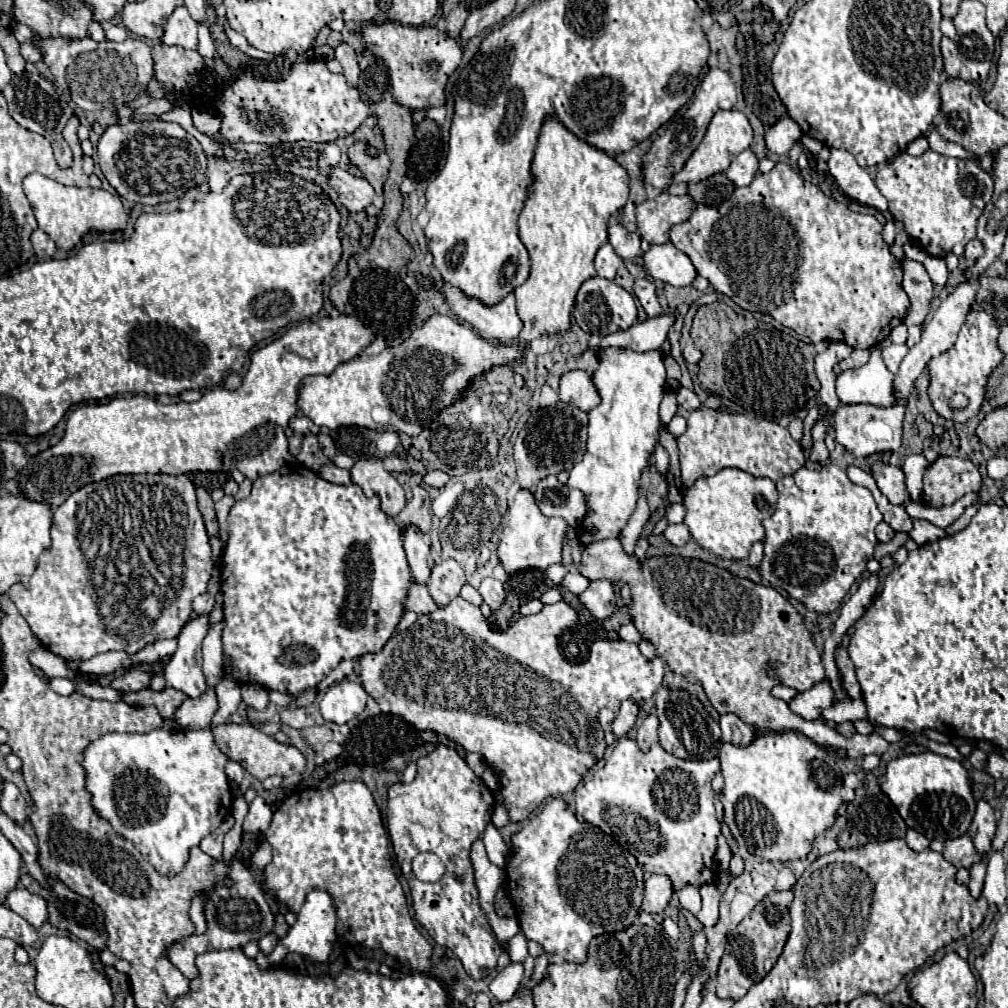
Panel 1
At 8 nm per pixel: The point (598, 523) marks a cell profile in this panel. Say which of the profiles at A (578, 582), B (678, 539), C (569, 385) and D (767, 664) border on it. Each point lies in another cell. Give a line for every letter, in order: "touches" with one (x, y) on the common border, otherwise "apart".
A: apart
B: apart
C: touches (597, 393)
D: touches (605, 538)

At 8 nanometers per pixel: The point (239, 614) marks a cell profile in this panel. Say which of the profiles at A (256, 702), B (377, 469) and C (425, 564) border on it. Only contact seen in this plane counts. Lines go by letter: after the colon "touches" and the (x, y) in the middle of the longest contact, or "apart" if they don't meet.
A: touches (256, 684)
B: touches (374, 495)
C: touches (405, 557)

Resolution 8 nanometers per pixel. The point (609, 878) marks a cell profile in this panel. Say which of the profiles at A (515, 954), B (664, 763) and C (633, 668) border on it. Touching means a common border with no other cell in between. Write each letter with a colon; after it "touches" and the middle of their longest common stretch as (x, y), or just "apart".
A: touches (524, 935)
B: touches (613, 838)
C: touches (552, 797)

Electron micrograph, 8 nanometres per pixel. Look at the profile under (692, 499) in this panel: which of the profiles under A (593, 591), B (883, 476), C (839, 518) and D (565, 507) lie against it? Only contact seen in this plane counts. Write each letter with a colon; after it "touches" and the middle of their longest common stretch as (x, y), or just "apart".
A: apart
B: apart
C: touches (773, 511)
D: apart

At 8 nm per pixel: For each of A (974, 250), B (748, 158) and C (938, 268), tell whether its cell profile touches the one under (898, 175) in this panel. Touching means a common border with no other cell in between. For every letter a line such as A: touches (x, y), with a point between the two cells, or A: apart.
A: touches (966, 244)
B: apart
C: touches (936, 256)

